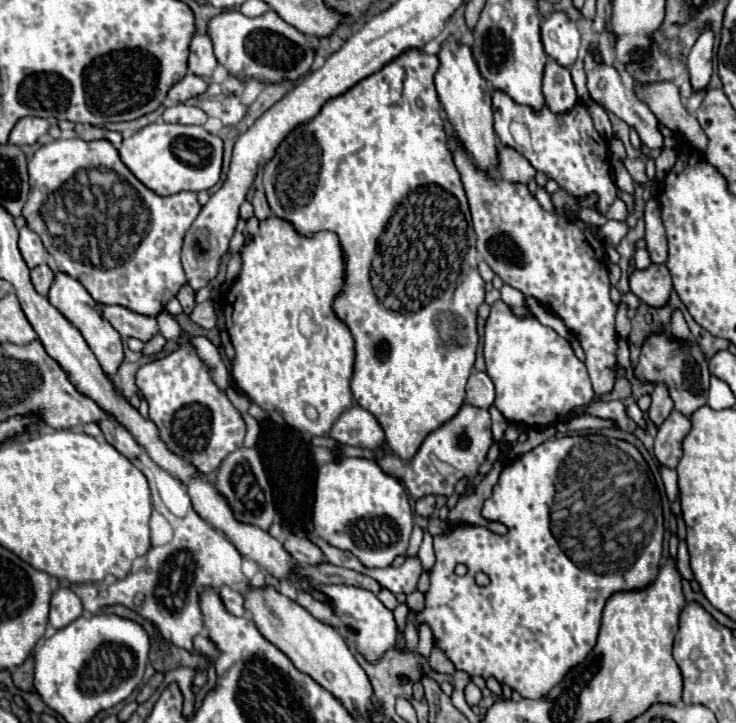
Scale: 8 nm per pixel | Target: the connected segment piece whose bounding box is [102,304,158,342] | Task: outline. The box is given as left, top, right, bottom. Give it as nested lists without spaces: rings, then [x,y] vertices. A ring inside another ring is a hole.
[[[102,304],[102,312],[106,320],[122,334],[122,338],[134,336],[146,342],[152,338],[152,334],[158,332],[158,324],[154,316],[136,314],[124,306],[106,306],[106,304]]]

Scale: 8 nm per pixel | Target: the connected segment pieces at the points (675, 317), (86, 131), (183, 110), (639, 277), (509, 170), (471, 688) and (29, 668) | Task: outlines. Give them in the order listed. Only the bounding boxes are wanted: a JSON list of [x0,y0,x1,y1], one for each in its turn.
[[670,310,690,338],[76,126,108,140],[164,104,206,124],[630,264,672,306],[498,146,536,184],[464,681,482,707],[12,658,34,690]]

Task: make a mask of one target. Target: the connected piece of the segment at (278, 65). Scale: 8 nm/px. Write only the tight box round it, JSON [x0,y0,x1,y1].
[208,10,314,82]

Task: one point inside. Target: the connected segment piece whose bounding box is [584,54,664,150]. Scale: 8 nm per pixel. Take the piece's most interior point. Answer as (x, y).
(605, 86)

